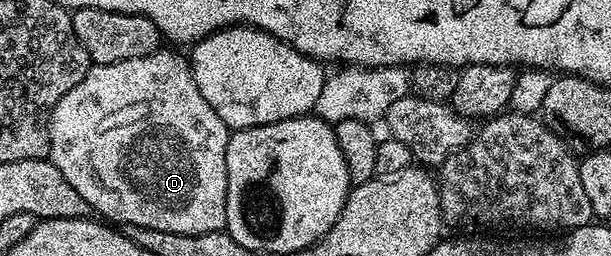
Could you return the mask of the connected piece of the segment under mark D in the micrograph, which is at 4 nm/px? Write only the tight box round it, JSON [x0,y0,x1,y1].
[48,47,230,235]

